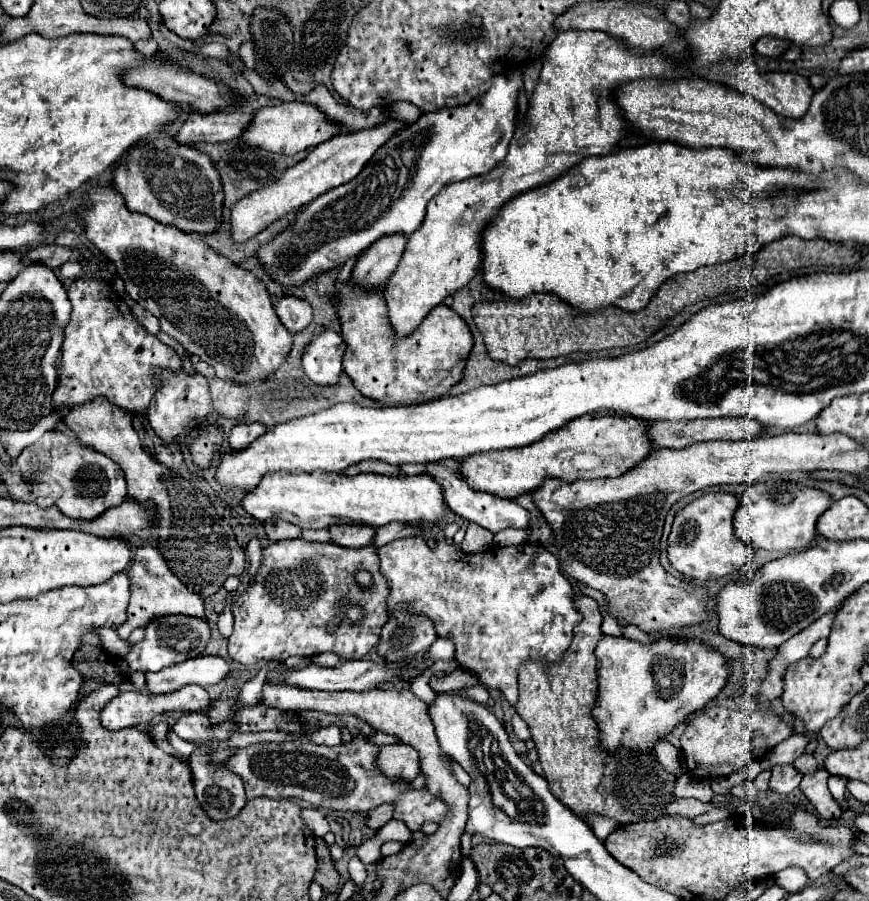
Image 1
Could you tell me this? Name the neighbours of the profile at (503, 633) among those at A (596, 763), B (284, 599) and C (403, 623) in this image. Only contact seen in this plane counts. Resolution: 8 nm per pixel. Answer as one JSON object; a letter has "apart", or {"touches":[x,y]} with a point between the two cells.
{"A":{"touches":[551,662]},"B":{"touches":[386,582]},"C":{"touches":[416,616]}}

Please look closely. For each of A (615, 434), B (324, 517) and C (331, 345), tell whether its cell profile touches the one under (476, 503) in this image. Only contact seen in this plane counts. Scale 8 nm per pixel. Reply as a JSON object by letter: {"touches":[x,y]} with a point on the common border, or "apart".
{"A":{"touches":[483,490]},"B":{"touches":[440,485]},"C":"apart"}

